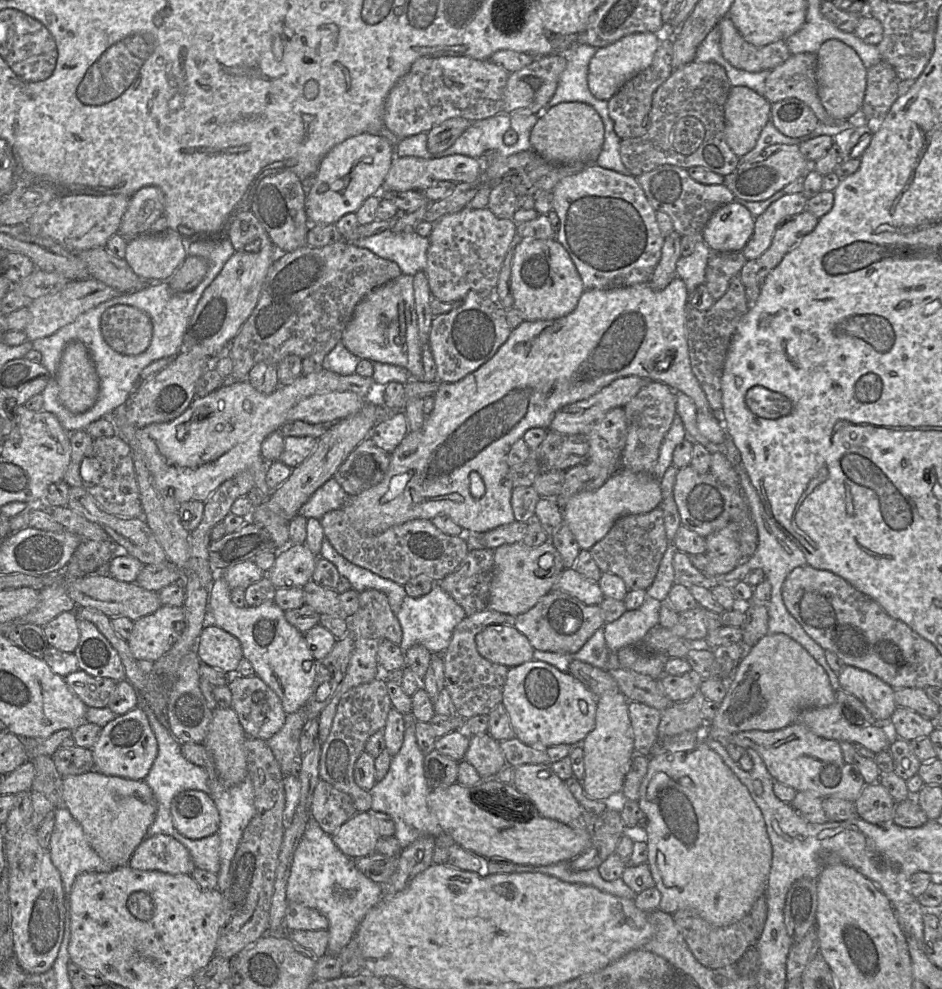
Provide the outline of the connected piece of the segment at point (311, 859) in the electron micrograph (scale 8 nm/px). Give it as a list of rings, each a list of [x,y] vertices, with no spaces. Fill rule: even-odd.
[[[311,816],[293,857],[286,899],[318,910],[329,921],[327,955],[337,956],[348,945],[366,913],[383,897],[383,885],[360,872]]]

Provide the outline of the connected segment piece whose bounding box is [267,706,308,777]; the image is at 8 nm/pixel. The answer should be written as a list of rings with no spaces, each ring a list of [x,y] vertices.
[[[303,706],[297,712],[287,714],[283,727],[267,740],[284,777],[291,775],[294,758],[302,757],[299,741],[307,722],[307,708]]]

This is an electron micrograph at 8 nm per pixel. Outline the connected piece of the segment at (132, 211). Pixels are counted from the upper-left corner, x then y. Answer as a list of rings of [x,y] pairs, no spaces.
[[[145,186],[129,200],[118,233],[125,239],[133,239],[149,233],[150,227],[164,215],[165,195],[157,186]]]

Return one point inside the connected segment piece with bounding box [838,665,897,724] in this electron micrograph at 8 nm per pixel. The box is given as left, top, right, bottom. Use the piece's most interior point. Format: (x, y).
(878, 696)

